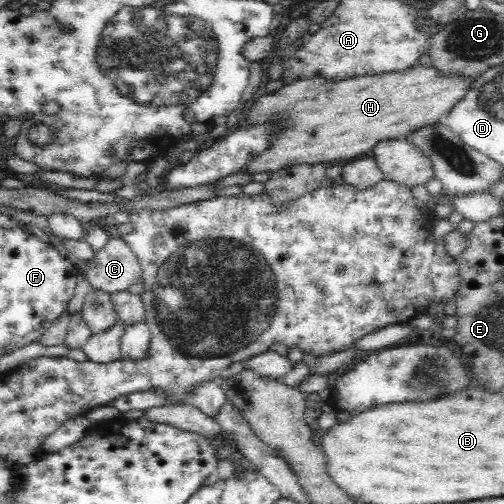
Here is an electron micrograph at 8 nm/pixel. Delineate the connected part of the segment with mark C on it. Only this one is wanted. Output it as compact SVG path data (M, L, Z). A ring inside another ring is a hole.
M113 233L108 241L102 250L94 251L94 256L87 262L85 276L93 290L111 295L128 290L141 280L141 265L122 236Z

